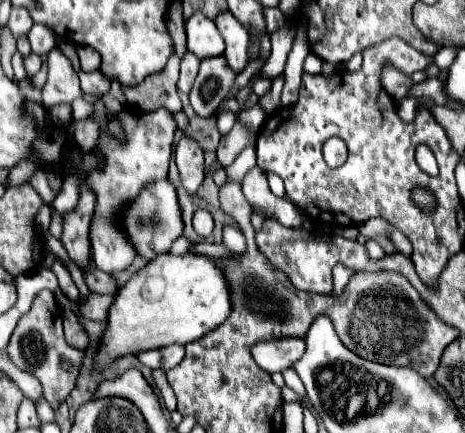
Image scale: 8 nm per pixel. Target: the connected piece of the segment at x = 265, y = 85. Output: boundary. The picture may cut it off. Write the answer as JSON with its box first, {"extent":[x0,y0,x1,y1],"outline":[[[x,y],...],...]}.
{"extent":[252,77,272,97],"outline":[[[256,77],[256,79],[252,81],[252,91],[254,91],[258,97],[262,97],[264,93],[268,93],[270,87],[272,87],[272,81],[270,81],[268,77]]]}

